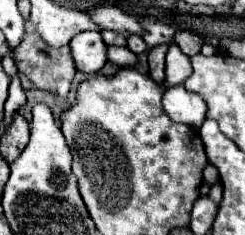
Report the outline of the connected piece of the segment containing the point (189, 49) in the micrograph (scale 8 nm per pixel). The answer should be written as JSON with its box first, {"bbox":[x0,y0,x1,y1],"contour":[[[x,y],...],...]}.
{"bbox":[175,31,203,57],"contour":[[[177,31],[177,33],[175,33],[175,43],[179,45],[179,49],[181,49],[185,55],[193,57],[195,53],[199,53],[199,49],[201,49],[201,45],[203,45],[203,39],[201,39],[199,35],[195,35],[193,31]]]}

